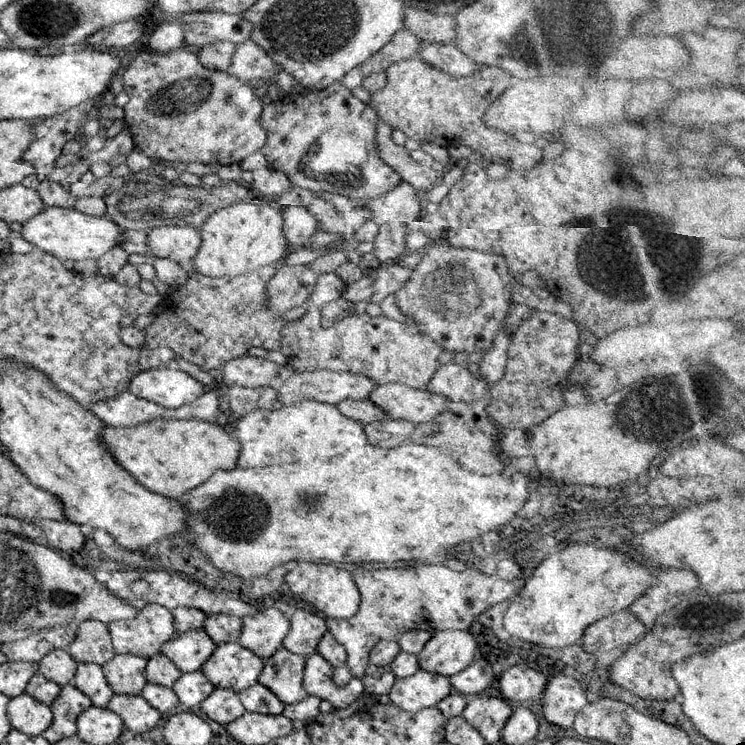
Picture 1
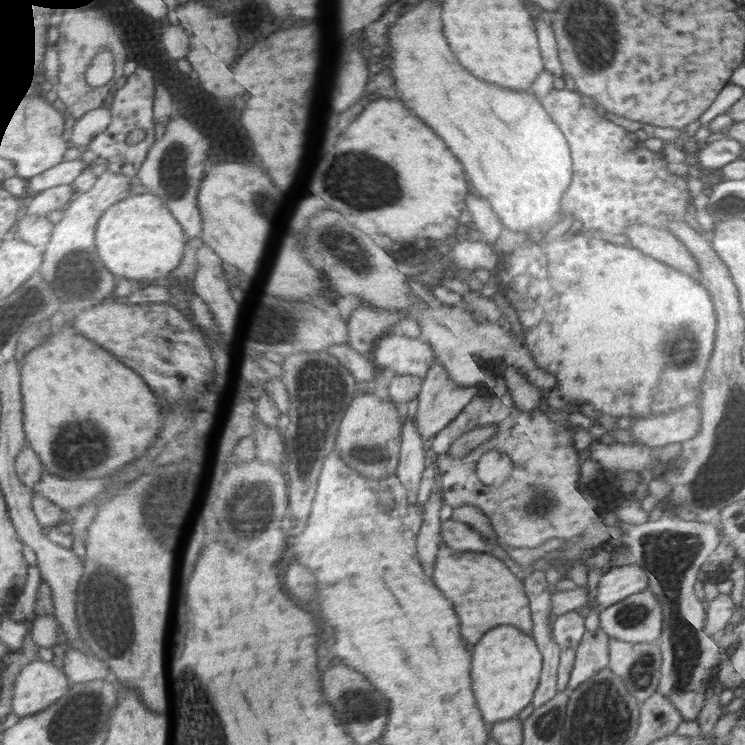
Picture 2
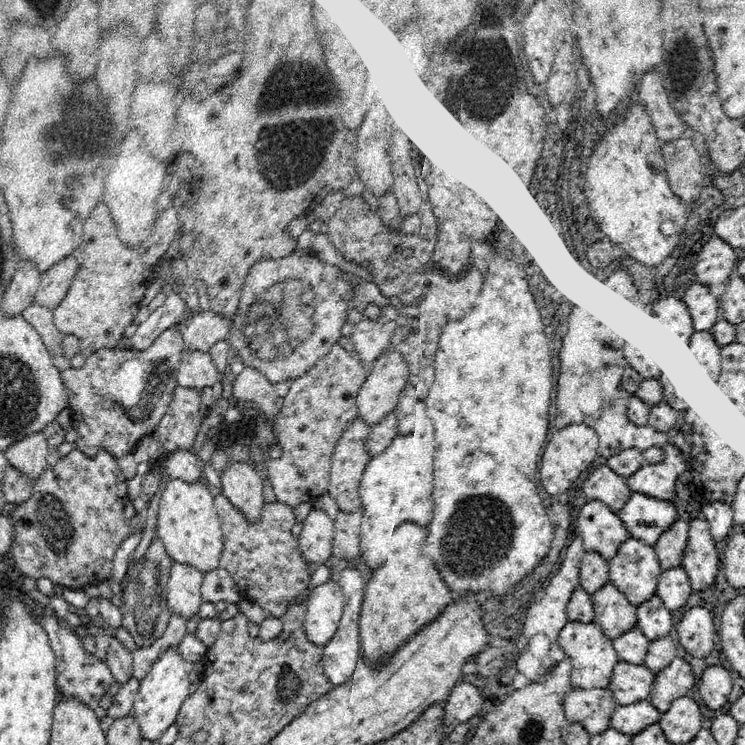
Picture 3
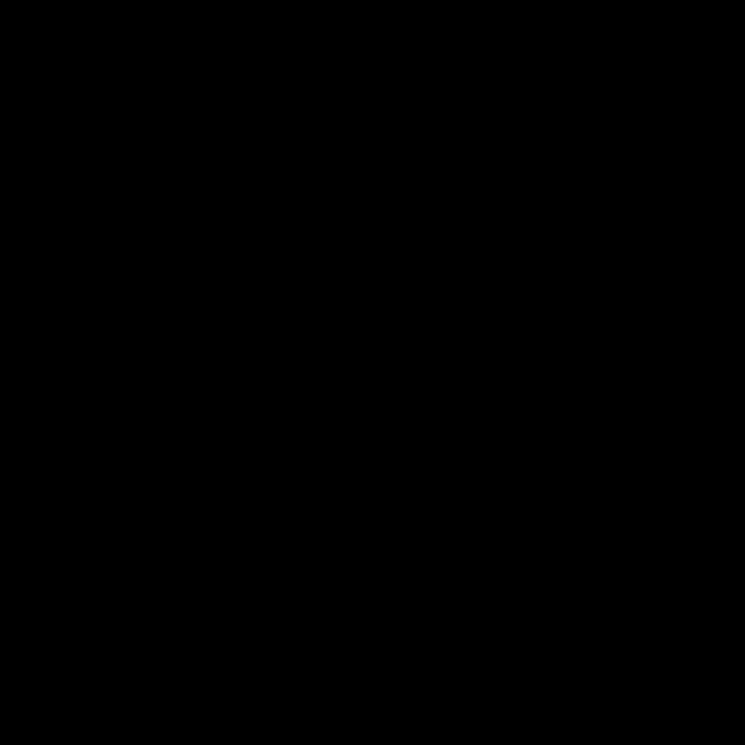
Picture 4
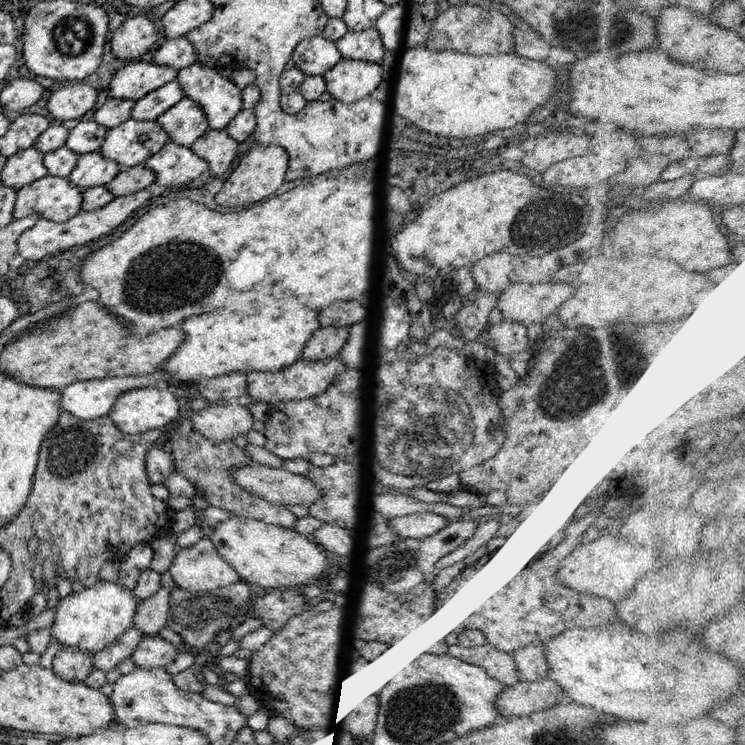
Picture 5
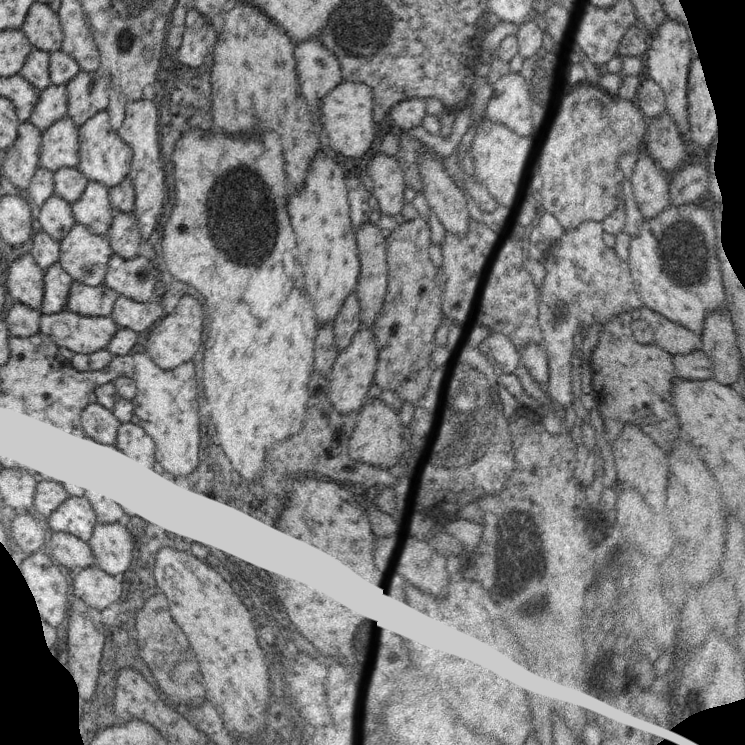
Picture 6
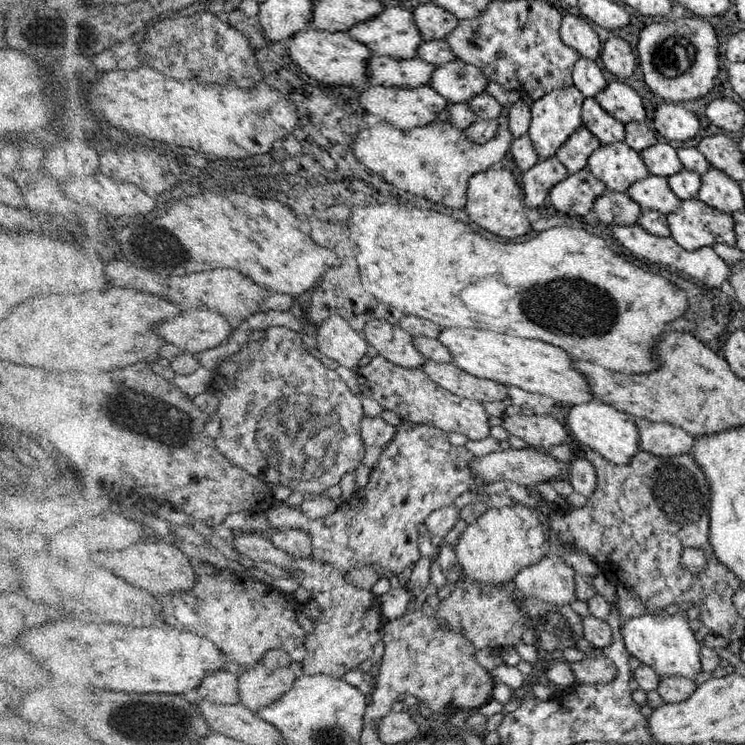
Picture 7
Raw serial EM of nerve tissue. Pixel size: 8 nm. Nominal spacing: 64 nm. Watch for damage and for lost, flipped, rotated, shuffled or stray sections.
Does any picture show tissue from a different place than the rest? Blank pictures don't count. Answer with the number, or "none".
2

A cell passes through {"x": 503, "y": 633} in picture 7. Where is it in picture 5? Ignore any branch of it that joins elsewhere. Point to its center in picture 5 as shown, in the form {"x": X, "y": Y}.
{"x": 273, "y": 608}

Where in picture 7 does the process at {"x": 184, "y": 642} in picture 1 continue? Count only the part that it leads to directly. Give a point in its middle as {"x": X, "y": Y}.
{"x": 654, "y": 194}

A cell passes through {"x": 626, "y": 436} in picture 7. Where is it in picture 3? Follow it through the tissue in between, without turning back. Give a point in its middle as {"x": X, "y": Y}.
{"x": 323, "y": 606}

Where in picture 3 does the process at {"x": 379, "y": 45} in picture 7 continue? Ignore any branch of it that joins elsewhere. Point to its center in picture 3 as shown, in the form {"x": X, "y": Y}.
{"x": 740, "y": 301}

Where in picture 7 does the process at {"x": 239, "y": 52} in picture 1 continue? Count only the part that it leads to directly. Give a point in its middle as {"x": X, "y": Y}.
{"x": 397, "y": 728}

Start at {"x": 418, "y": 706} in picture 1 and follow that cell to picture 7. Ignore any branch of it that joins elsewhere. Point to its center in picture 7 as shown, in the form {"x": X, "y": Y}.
{"x": 461, "y": 82}

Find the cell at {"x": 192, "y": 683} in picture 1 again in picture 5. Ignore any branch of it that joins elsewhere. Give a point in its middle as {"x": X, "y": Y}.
{"x": 84, "y": 138}

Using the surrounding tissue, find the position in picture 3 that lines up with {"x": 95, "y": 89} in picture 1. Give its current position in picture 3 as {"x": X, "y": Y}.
{"x": 36, "y": 613}

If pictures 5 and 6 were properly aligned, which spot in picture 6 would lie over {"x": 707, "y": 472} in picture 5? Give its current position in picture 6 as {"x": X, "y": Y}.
{"x": 625, "y": 598}

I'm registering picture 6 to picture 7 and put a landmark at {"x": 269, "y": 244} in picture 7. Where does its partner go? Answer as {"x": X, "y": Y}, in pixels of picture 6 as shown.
{"x": 315, "y": 531}

